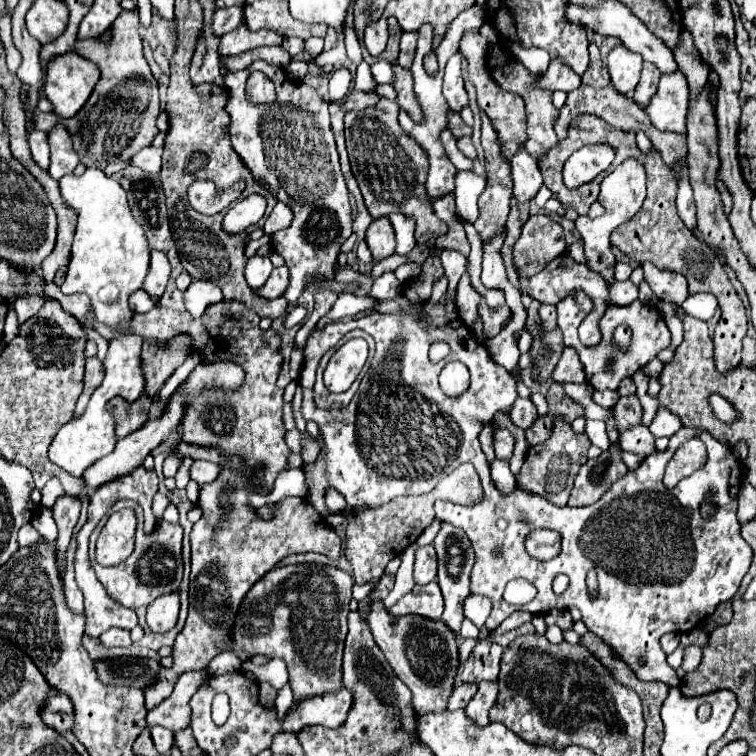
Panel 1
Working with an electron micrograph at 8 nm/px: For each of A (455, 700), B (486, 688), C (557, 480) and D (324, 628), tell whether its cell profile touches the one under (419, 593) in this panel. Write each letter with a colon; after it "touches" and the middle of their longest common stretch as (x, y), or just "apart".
A: apart
B: apart
C: apart
D: apart

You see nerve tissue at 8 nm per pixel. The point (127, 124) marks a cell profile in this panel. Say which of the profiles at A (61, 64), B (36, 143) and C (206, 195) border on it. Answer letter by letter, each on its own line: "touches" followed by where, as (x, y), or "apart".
A: touches (92, 89)
B: touches (41, 130)
C: apart

